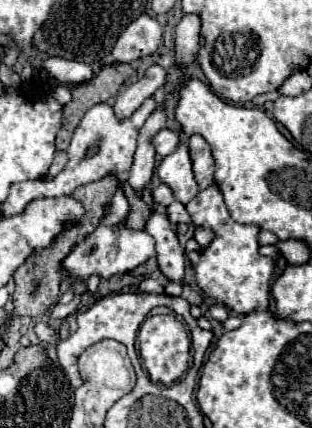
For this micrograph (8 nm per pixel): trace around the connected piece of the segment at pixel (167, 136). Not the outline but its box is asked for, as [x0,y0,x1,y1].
[152,129,180,157]

